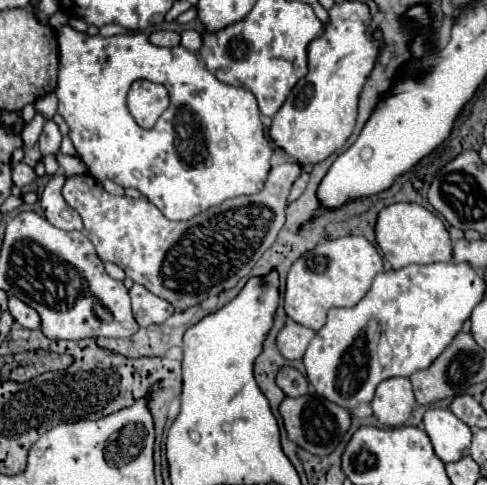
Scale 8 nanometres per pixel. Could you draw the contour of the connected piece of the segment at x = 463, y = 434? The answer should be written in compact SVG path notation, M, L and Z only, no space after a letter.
M430 408L424 414L424 428L432 440L436 456L444 462L458 462L470 450L470 428L450 410Z

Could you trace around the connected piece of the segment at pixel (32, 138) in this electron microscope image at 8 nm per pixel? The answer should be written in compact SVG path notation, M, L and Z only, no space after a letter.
M36 114L34 120L24 126L24 130L22 130L22 142L24 142L24 146L34 146L34 144L38 142L44 122L46 122L46 120L44 120L40 114Z

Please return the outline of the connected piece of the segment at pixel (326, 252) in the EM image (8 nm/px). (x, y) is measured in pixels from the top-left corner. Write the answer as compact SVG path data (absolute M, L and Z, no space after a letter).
M344 236L326 240L308 252L308 258L298 258L286 278L284 312L296 324L310 330L320 330L326 324L326 314L334 306L354 306L368 292L374 276L382 272L380 252L364 236Z

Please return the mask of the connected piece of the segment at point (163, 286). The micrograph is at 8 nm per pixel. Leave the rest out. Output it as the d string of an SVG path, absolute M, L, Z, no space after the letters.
M300 164L274 166L260 192L226 200L184 222L164 218L146 198L134 200L108 194L90 174L66 178L62 196L70 208L82 216L84 232L102 262L130 268L124 272L132 282L168 300L174 308L186 310L202 304L210 296L234 288L240 278L250 274L252 266L264 250L270 248L284 226L286 198L300 174Z

